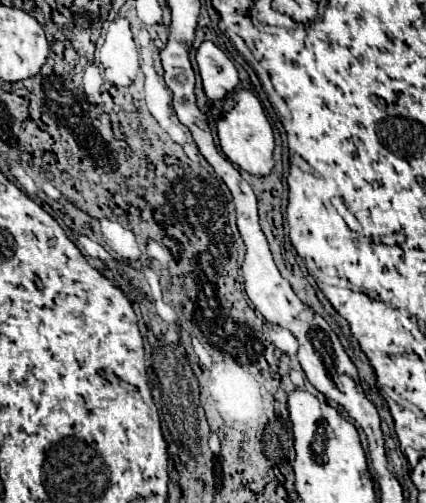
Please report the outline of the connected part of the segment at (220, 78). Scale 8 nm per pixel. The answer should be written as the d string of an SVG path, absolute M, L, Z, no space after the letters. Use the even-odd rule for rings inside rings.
M204 42L196 52L196 62L204 82L204 92L210 100L224 98L240 82L230 58L212 42Z

